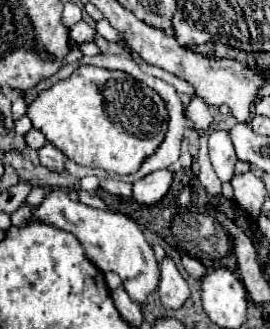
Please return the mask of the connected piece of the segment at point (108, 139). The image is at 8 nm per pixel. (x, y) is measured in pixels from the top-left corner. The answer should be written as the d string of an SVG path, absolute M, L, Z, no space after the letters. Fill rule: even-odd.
M80 64L70 78L56 82L48 90L42 90L28 106L27 116L32 126L40 130L48 142L80 166L102 168L112 174L134 174L142 164L142 158L150 156L166 134L166 106L158 94L134 80L130 74Z

